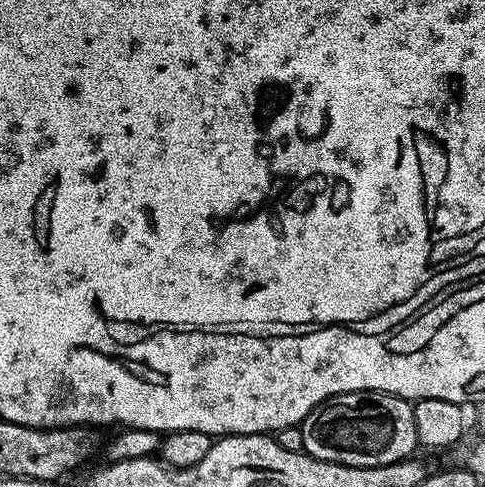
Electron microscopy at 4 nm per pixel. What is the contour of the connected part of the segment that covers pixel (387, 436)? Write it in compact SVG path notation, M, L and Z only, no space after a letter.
M340 393L326 399L304 415L298 427L302 431L304 452L330 463L342 463L350 467L378 467L402 461L413 456L418 449L416 428L414 427L413 402L389 393Z

